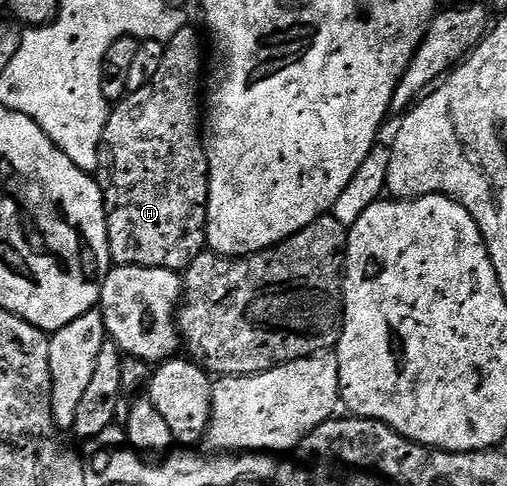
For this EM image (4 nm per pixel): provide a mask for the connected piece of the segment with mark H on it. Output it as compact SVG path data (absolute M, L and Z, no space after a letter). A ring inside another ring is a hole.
M183 25L180 33L176 33L166 44L164 61L160 61L160 69L156 69L156 77L152 77L138 91L132 91L111 110L110 120L102 134L98 146L98 170L96 178L98 187L106 202L106 228L108 229L108 245L110 258L120 267L159 267L169 271L185 272L190 260L203 254L206 247L206 206L208 205L208 189L210 188L210 170L206 160L206 148L200 134L200 95L198 99L198 82L202 79L202 43L190 25Z

